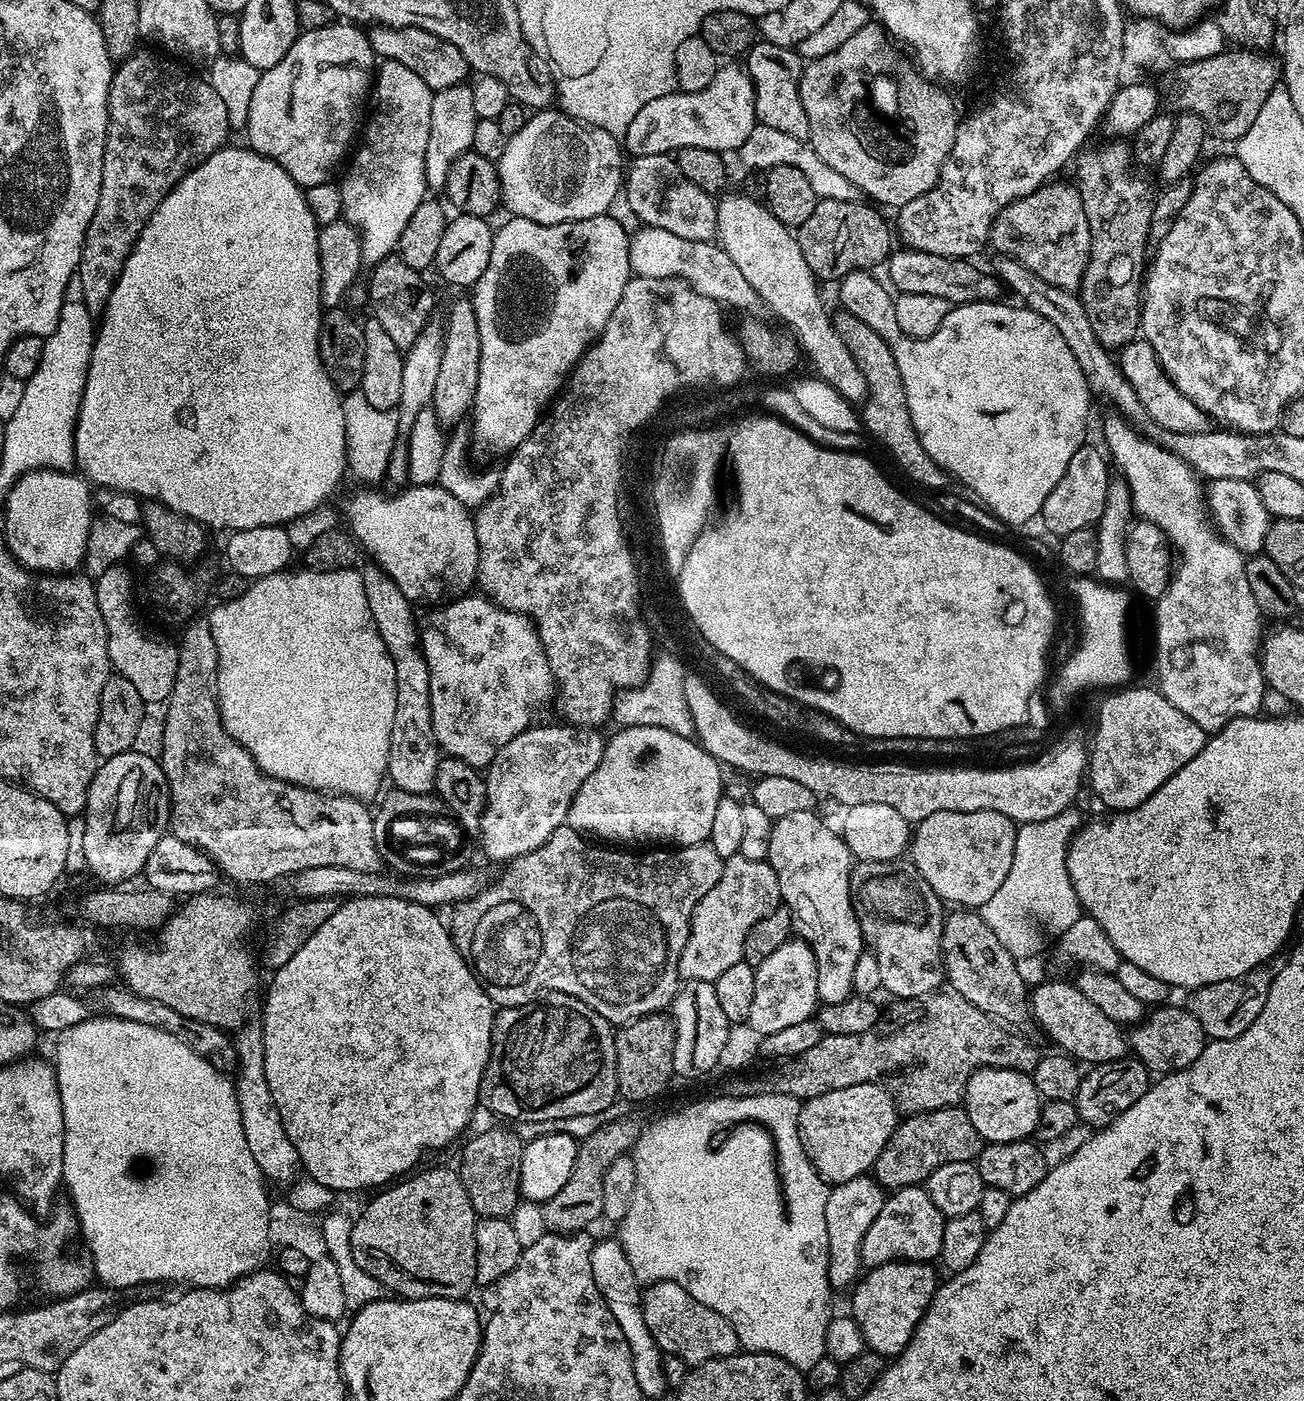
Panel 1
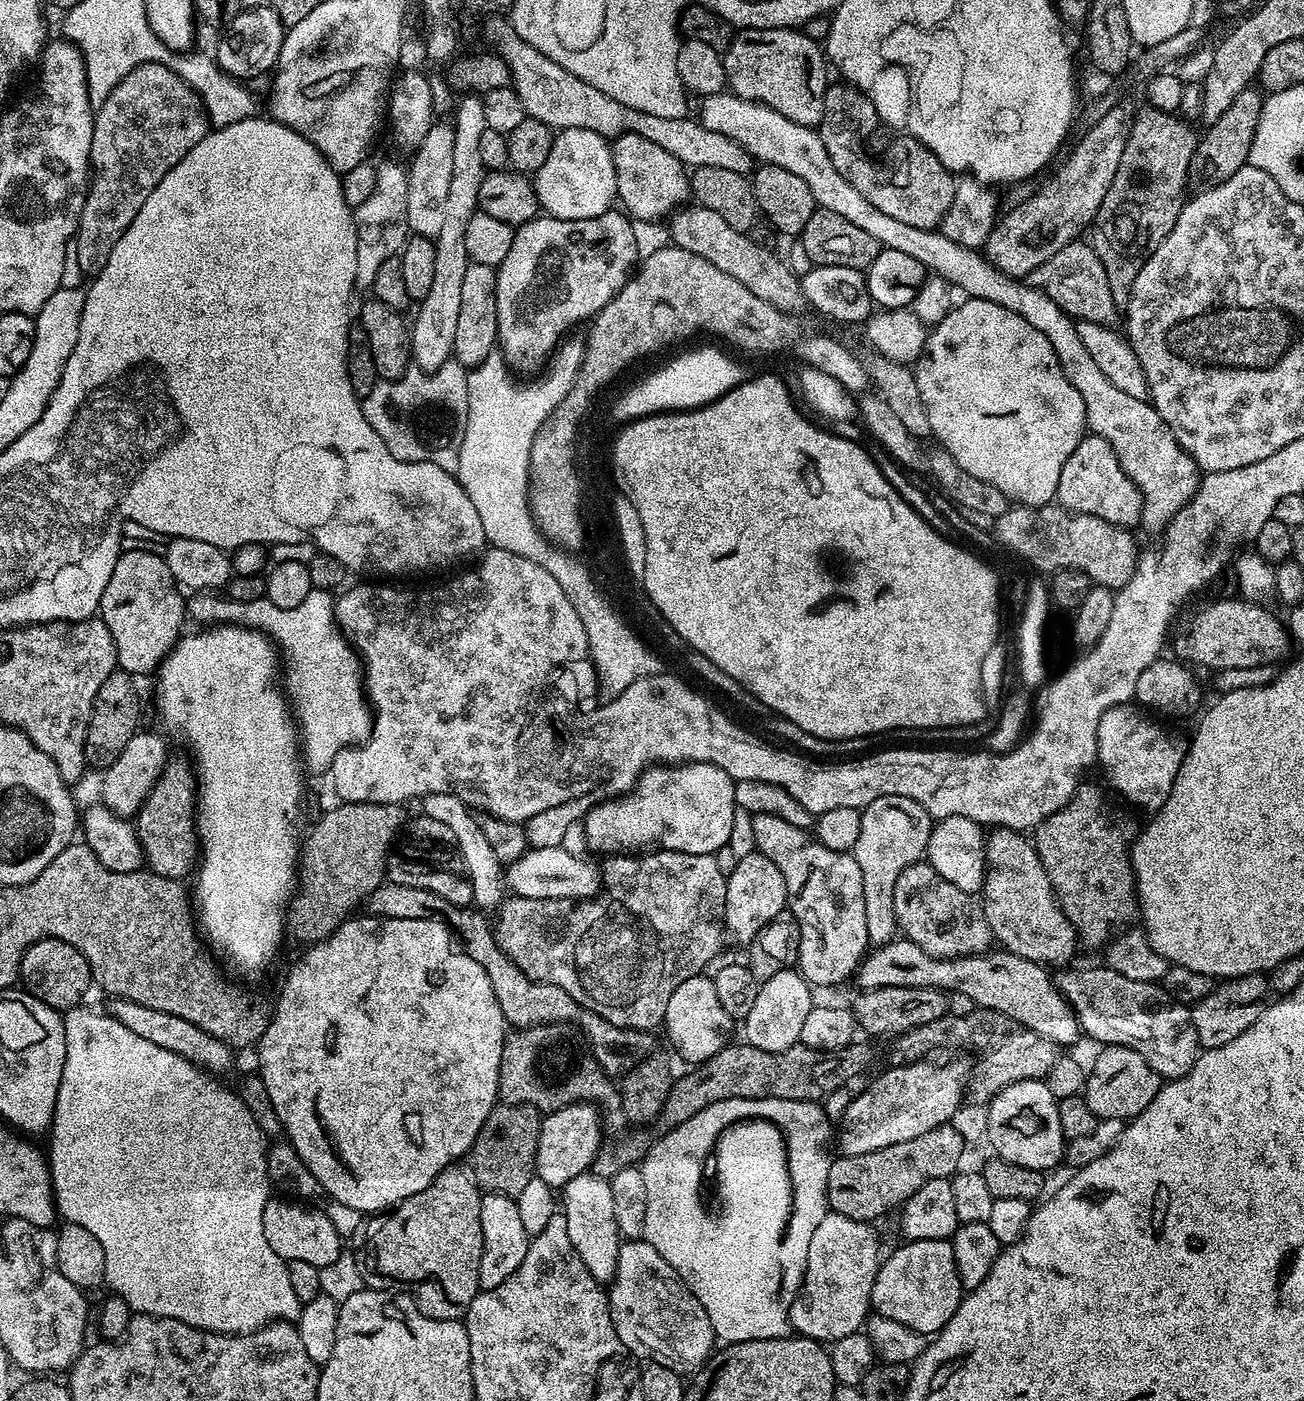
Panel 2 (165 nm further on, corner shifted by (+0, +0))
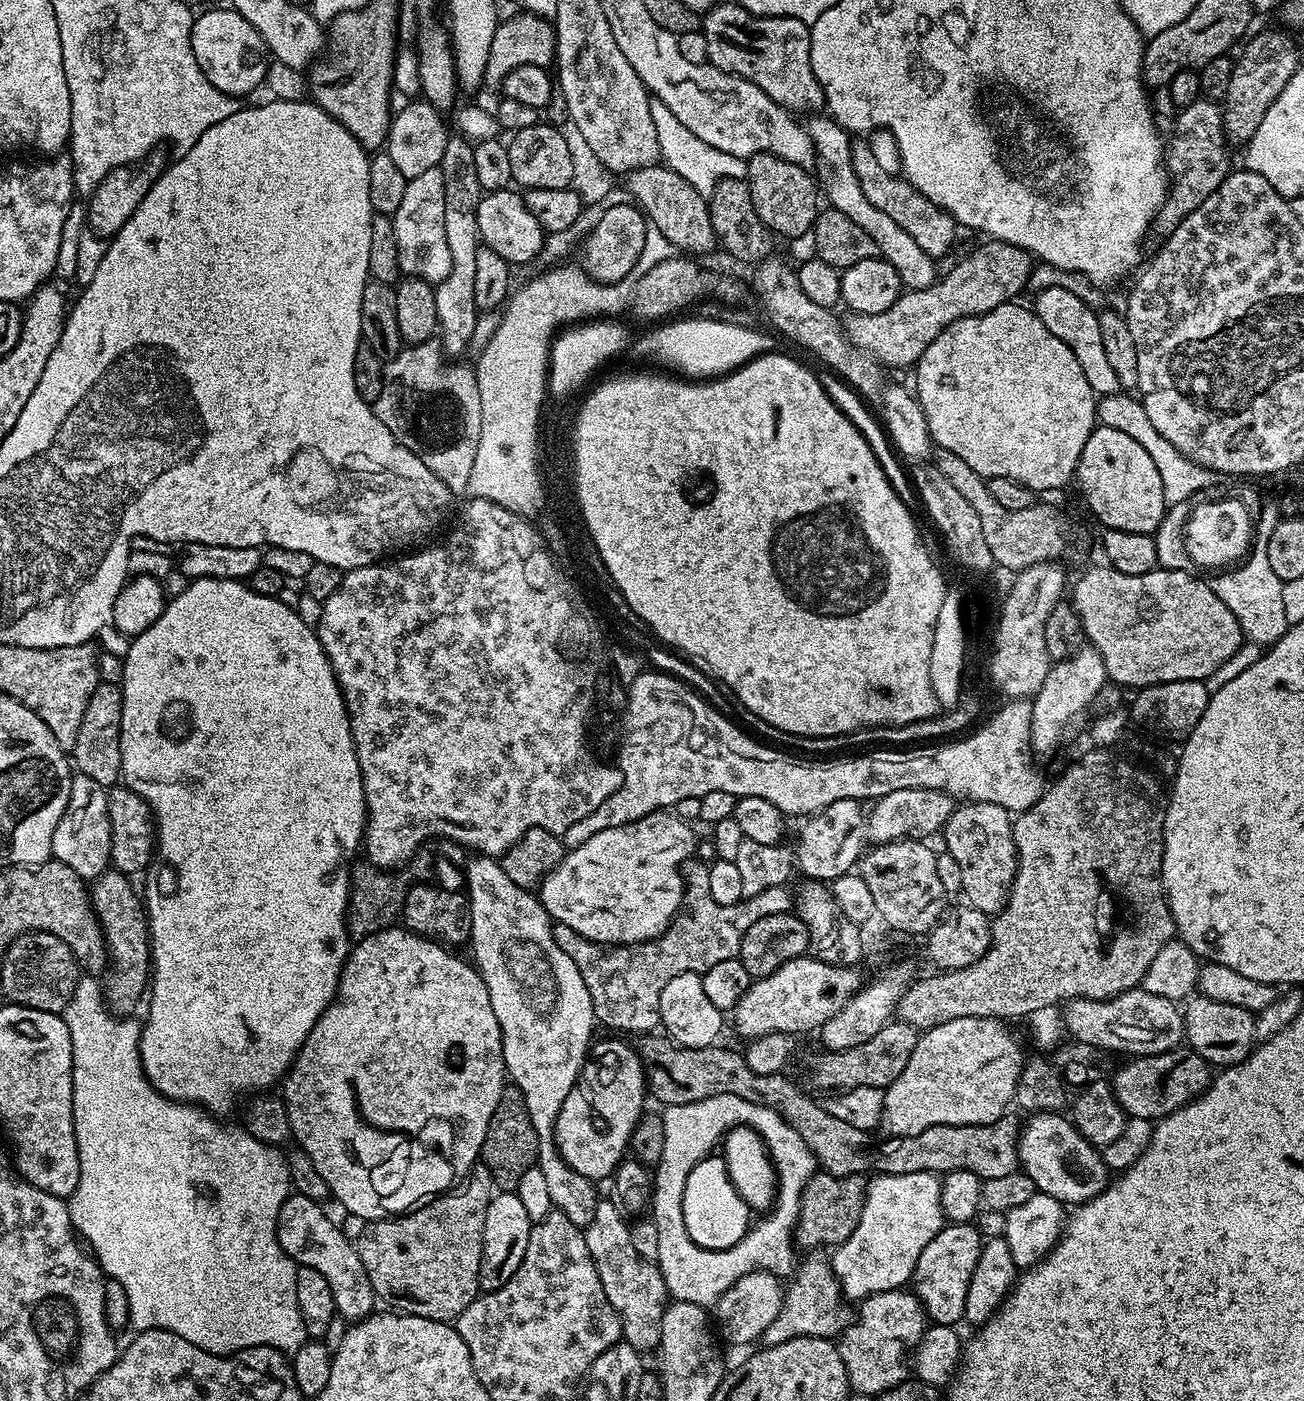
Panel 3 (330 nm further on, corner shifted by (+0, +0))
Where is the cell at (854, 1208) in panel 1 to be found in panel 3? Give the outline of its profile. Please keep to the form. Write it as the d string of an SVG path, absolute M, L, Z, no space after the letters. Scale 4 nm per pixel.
M816 1250L799 1261L786 1291L783 1293L784 1305L780 1307L778 1318L766 1326L760 1335L759 1343L763 1347L778 1346L778 1342L790 1342L795 1336L823 1336L825 1338L839 1337L840 1333L850 1323L850 1312L840 1308L842 1293L840 1282L832 1270L829 1257L823 1256L823 1251Z

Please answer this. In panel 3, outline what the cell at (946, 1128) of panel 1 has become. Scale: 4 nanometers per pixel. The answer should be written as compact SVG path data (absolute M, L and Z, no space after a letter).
M818 1170L806 1182L802 1202L800 1203L800 1217L796 1223L794 1240L801 1249L816 1250L820 1244L839 1246L854 1234L858 1226L858 1218L862 1218L864 1205L864 1190L866 1180L863 1175L836 1177L823 1170Z

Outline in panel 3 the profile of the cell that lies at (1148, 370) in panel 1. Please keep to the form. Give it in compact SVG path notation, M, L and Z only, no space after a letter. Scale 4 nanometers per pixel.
M1051 286L1035 293L1034 300L1036 317L1046 326L1046 330L1050 330L1050 334L1054 334L1061 342L1066 342L1070 350L1074 350L1074 358L1078 358L1078 363L1082 365L1082 374L1086 374L1086 382L1090 382L1097 397L1112 396L1121 391L1118 374L1114 374L1110 361L1106 359L1106 346L1102 346L1102 330L1097 309L1061 286Z

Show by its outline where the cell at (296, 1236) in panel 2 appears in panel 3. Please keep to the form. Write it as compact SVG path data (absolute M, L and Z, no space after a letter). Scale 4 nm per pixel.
M300 1193L290 1194L280 1207L276 1233L288 1257L300 1265L318 1270L330 1282L337 1315L348 1322L363 1320L375 1309L376 1295L362 1263L357 1245L346 1238L343 1227L324 1212L317 1200Z

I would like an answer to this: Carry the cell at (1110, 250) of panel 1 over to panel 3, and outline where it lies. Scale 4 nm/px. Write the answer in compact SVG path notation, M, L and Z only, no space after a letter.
M1201 98L1190 106L1179 109L1180 117L1176 120L1176 129L1172 132L1172 140L1166 144L1166 167L1170 181L1168 197L1164 199L1163 206L1156 211L1156 219L1152 221L1151 231L1157 232L1160 238L1167 238L1187 216L1228 176L1228 148L1230 141L1224 134L1224 110L1217 101Z

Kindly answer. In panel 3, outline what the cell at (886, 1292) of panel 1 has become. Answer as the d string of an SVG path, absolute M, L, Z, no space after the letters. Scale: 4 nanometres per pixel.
M948 1222L938 1234L934 1234L926 1250L922 1250L914 1266L910 1288L920 1299L920 1305L924 1307L932 1324L956 1326L964 1320L966 1290L970 1290L970 1274L974 1266L978 1266L981 1243L980 1230L975 1223Z

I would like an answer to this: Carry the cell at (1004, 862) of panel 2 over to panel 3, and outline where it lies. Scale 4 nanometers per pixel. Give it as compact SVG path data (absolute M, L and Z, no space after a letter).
M964 802L953 811L942 829L943 847L962 870L960 892L978 910L995 914L1004 909L1008 889L1016 877L1016 843L1012 833L1013 817L994 802Z

